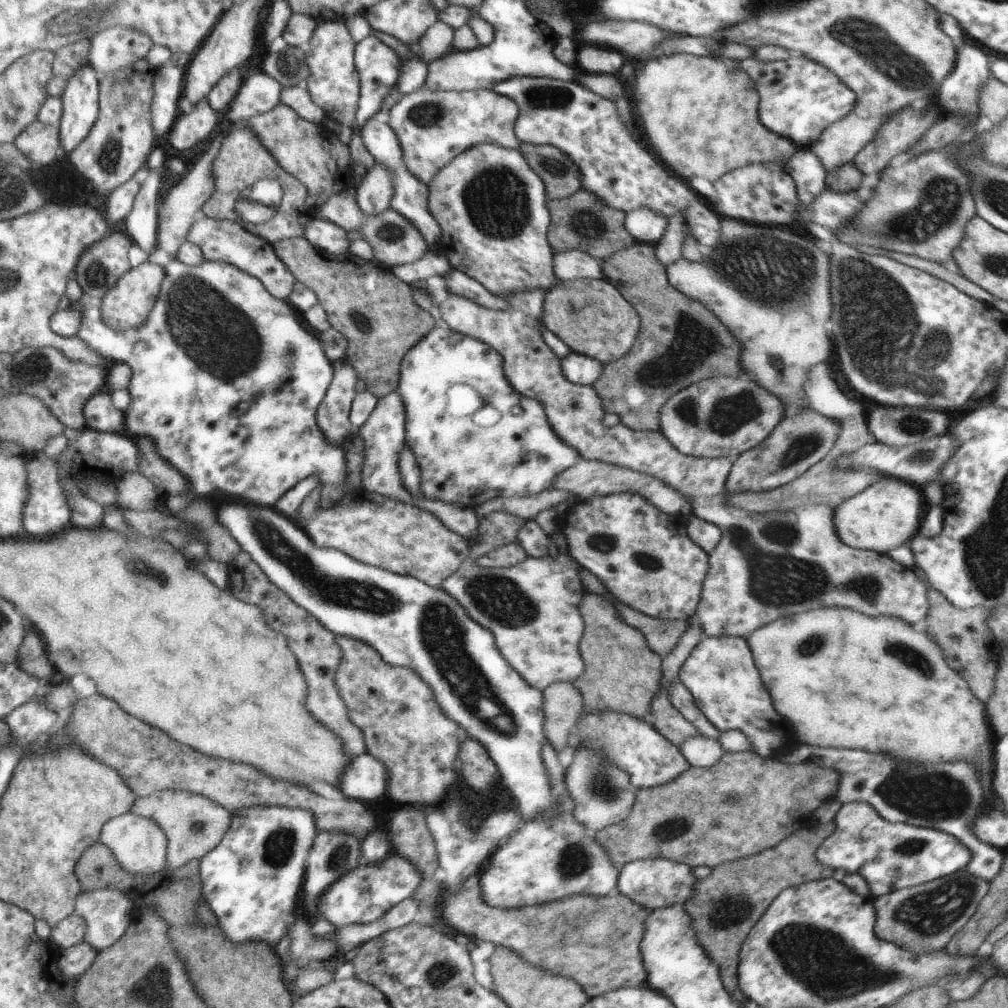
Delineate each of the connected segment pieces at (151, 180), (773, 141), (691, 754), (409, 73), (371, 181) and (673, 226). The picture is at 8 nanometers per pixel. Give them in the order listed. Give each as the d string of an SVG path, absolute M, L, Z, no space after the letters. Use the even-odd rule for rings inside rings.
M152 171L141 185L133 212L125 220L133 244L147 254L154 252L159 245L162 200L162 174Z
M674 53L652 59L638 78L634 98L649 146L683 181L702 178L713 183L726 173L752 163L786 166L796 152L792 142L770 132L761 123L760 97L749 72L740 69L741 62L714 55Z
M702 734L686 739L686 742L681 744L680 750L692 767L699 766L704 769L716 766L727 753L722 749L719 740Z
M371 32L372 36L378 38L383 44L394 50L399 56L401 65L399 66L398 88L403 95L417 91L425 86L427 79L427 62L420 58L414 51L411 51L406 44L400 42L390 34L384 32Z
M375 159L359 185L355 185L357 201L367 217L383 213L391 206L394 196L392 168L385 167Z
M674 215L668 221L661 239L655 246L655 254L665 267L682 258L682 244L686 230L682 215Z

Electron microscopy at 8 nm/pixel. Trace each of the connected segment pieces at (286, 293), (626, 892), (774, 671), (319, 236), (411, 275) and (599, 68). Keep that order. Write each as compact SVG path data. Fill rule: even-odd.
M206 215L205 218L200 218L195 222L189 239L202 247L208 259L239 266L248 274L265 282L275 297L283 301L290 300L296 288L297 276L278 256L276 246L273 243L250 232L242 223L230 219L215 219Z
M646 859L632 861L620 870L617 881L617 892L641 905L648 914L656 909L664 909L671 905L682 905L695 893L697 879L692 867L672 859Z
M828 607L817 608L803 613L798 613L792 617L779 618L763 627L757 628L756 632L749 635L746 639L752 650L753 658L756 660L757 669L761 673L765 686L772 695L773 706L780 718L788 720L794 730L796 736L802 740L804 744L810 746L822 746L822 748L854 748L854 750L870 750L870 752L880 752L880 754L892 754L894 758L902 758L906 762L914 762L914 764L934 765L938 762L972 762L974 767L981 767L981 777L977 780L981 783L985 790L985 798L988 800L992 796L992 766L988 766L988 752L994 754L994 742L990 742L990 750L988 750L988 712L984 708L984 704L980 700L976 700L976 696L972 698L972 690L968 686L968 682L964 680L964 676L958 674L949 665L944 662L946 658L940 658L940 647L936 640L926 632L921 626L915 627L905 622L905 620L882 615L880 618L865 615L858 611L850 609L831 609ZM898 652L912 652L914 656L922 660L926 660L926 674L922 668L918 668L914 662L910 664L908 660L904 660Z
M314 218L306 227L305 235L316 247L328 251L331 255L350 255L349 232L334 221Z
M429 250L424 257L419 258L416 262L394 265L390 269L396 278L412 286L416 280L428 280L434 276L440 280L440 276L454 269L454 265L444 256Z
M586 46L578 52L578 64L592 74L616 74L624 66L624 58L616 50Z

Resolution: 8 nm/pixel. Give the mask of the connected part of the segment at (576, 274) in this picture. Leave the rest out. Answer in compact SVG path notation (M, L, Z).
M580 249L554 254L553 265L560 281L603 278L601 262Z

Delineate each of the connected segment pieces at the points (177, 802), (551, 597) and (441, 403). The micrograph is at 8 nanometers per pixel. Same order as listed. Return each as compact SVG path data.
M160 790L147 797L138 797L130 813L154 820L168 836L168 870L187 865L194 859L203 859L213 851L227 835L233 823L234 813L206 795L187 790Z
M560 553L556 558L551 555L542 557L527 556L524 562L510 568L481 567L467 560L461 568L449 577L440 587L449 592L466 612L479 625L486 627L498 638L498 650L514 670L530 682L530 686L538 686L544 690L554 682L574 682L582 670L580 658L580 642L585 636L585 623L580 611L582 597L589 592L581 581L582 566L571 555Z
M434 328L428 336L418 341L412 349L408 350L405 360L402 361L402 384L399 386L400 394L405 404L405 440L410 444L411 451L415 454L418 468L420 469L420 488L423 496L430 500L441 500L447 503L454 503L469 508L476 508L485 502L494 500L498 496L530 496L538 494L546 489L553 489L556 486L556 478L564 473L566 469L572 468L580 460L579 450L565 443L553 429L549 422L548 412L544 404L537 399L531 399L522 393L514 392L508 384L505 374L504 358L500 352L494 350L488 342L461 335L452 329Z

